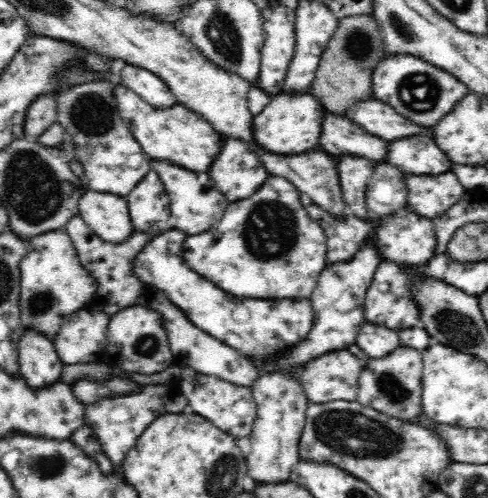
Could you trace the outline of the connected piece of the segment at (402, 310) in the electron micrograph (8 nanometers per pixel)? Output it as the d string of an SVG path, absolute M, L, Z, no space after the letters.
M384 260L376 270L371 286L368 288L364 300L364 319L366 323L402 330L421 326L418 319L418 306L411 292L411 270L412 266L396 264Z

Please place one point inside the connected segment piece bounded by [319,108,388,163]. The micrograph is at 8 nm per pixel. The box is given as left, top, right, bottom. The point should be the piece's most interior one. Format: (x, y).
(339, 136)

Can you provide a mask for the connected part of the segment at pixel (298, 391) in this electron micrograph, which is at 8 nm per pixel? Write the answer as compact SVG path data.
M288 372L263 373L250 387L257 404L257 415L248 438L250 453L245 455L247 474L255 482L284 482L290 478L290 466L300 461L298 444L310 401L297 377Z

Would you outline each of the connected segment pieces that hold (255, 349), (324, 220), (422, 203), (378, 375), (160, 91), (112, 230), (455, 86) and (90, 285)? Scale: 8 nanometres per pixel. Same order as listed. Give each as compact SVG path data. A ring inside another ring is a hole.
M172 228L146 242L144 248L134 256L133 274L146 284L146 287L156 288L162 292L186 313L197 328L232 346L241 354L244 352L246 357L266 360L272 354L280 354L284 348L290 348L308 336L315 320L310 299L242 298L240 302L240 298L222 292L220 288L198 276L186 265L182 248L187 235L184 231Z
M305 201L304 205L310 218L316 221L325 232L328 265L350 262L368 236L377 231L376 220L370 222L354 215L338 219L322 210L316 203Z
M450 170L440 176L404 176L408 188L407 208L433 219L446 212L467 191Z
M398 348L392 354L370 360L360 374L358 386L358 402L362 406L370 406L378 412L384 412L394 418L414 418L422 412L420 406L420 382L422 382L422 352L416 348Z
M126 65L121 70L121 82L153 107L172 108L178 103L166 83L148 69Z
M89 189L80 196L78 206L78 215L102 239L120 244L132 234L126 198Z
M409 54L387 55L372 74L373 98L386 102L396 113L420 127L436 126L470 93L469 88L454 75Z
M63 230L46 232L31 238L19 265L20 270L20 323L25 330L35 330L53 339L62 325L82 307L87 306L96 293L96 280L79 262L72 239Z

